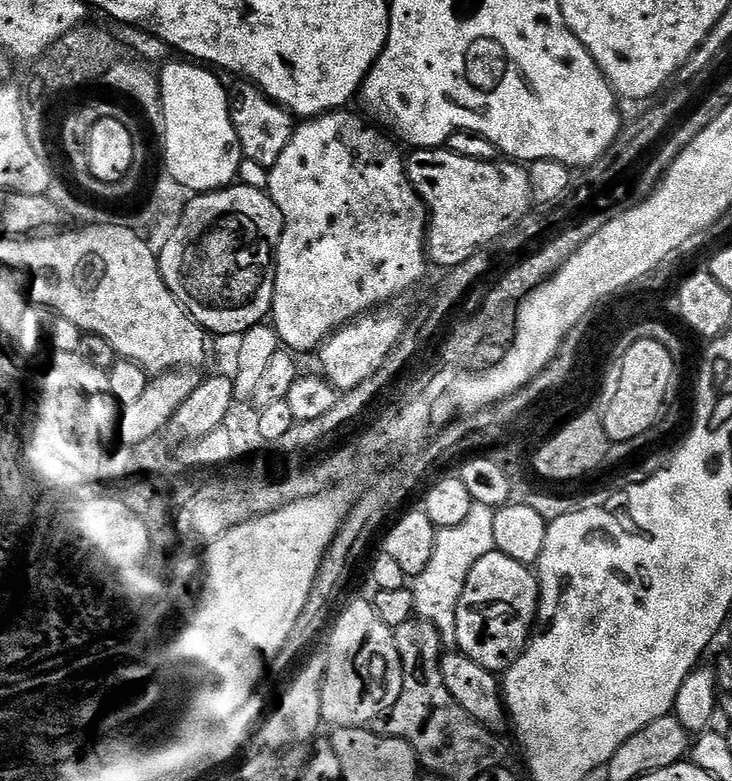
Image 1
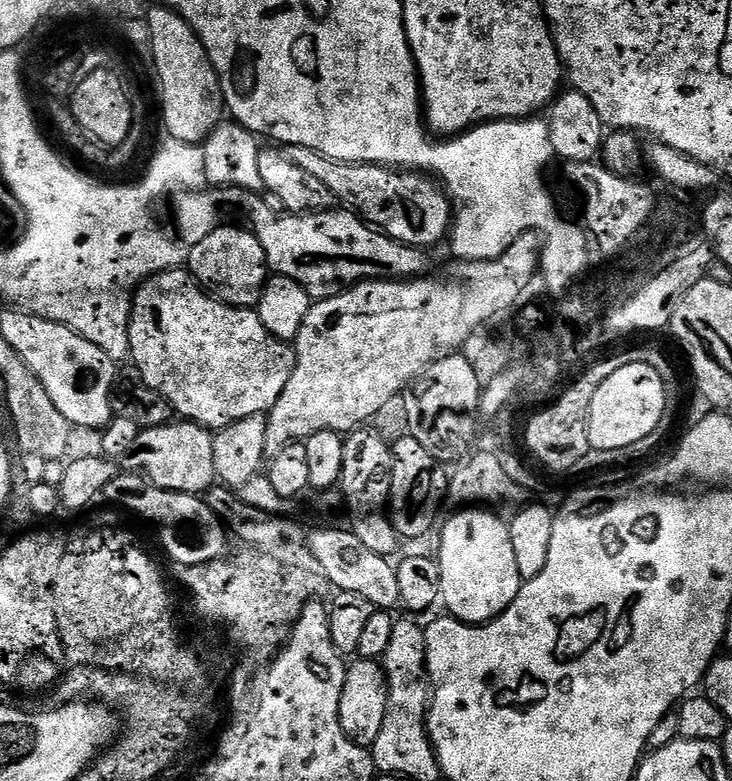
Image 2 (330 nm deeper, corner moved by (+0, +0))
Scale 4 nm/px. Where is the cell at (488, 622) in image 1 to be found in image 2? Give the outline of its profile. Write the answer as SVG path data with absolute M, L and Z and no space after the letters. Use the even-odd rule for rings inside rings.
M460 510L444 524L440 536L440 595L443 607L448 607L453 617L466 624L482 625L500 617L514 602L522 587L518 561L514 558L514 545L510 542L510 530L492 510Z

